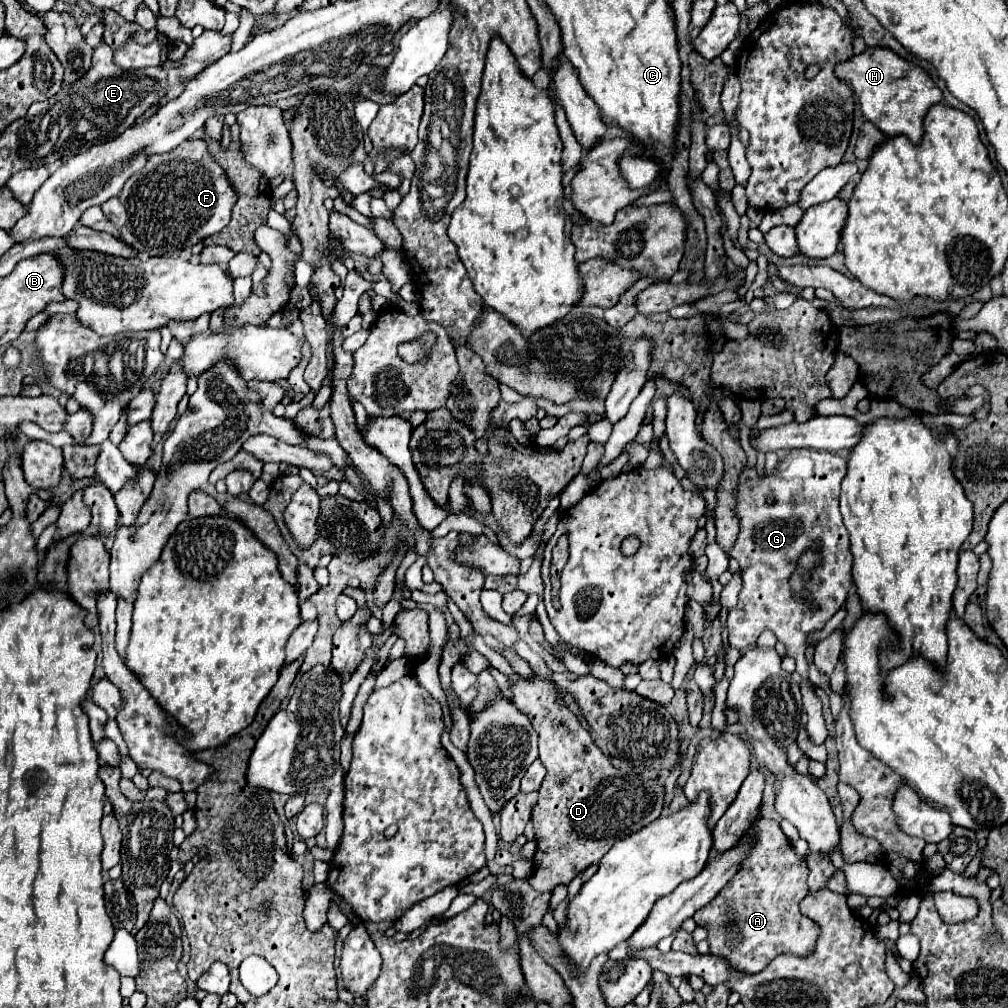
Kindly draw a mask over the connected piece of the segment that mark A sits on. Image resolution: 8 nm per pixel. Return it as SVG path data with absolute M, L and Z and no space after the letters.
M761 818L757 822L757 842L747 860L751 860L751 868L749 864L743 864L735 878L707 906L695 912L693 920L709 930L707 942L711 956L725 958L733 970L757 974L781 952L793 952L799 956L809 954L817 942L817 926L799 912L799 902L807 896L807 858L793 850L791 842L785 838L775 820Z

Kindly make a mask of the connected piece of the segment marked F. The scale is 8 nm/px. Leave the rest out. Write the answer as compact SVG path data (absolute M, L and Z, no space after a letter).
M191 140L179 144L171 152L149 156L147 164L125 182L123 190L117 196L109 198L105 204L101 204L101 210L119 228L125 244L149 256L165 256L175 250L191 248L199 240L221 232L231 220L231 210L235 202L237 192L233 190L225 170L209 156L205 140Z

